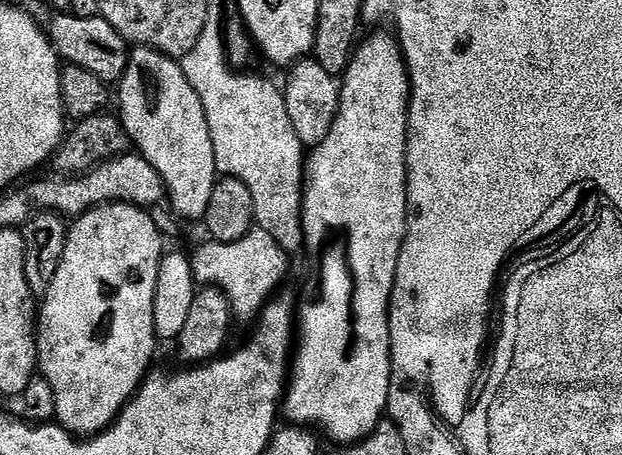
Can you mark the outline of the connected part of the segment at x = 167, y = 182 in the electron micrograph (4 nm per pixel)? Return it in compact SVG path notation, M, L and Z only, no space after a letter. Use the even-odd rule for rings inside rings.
M137 47L128 57L126 74L120 79L118 91L118 119L128 131L135 151L158 170L171 211L184 222L203 221L218 179L214 142L210 138L206 110L202 110L194 86L186 82L180 61L163 56L153 48Z

